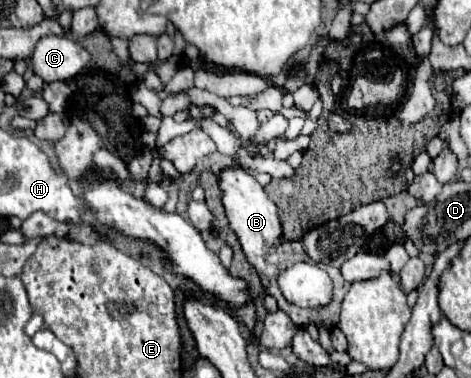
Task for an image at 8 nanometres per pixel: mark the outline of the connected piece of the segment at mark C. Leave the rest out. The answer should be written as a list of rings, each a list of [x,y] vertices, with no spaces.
[[[51,35],[35,43],[29,63],[35,75],[39,75],[45,83],[53,83],[75,77],[89,59],[89,53],[77,41]]]

